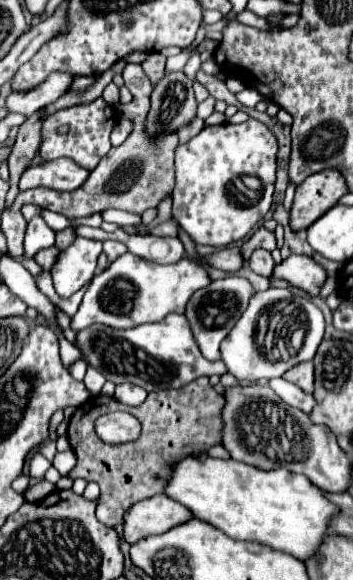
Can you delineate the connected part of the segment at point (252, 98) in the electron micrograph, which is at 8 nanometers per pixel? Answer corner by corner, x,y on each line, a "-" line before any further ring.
246,88
242,94
238,92
238,94
236,94
236,98
238,98
244,106
256,106
256,104
262,100
262,96
260,96
260,94
256,94
256,90
252,90
252,88

